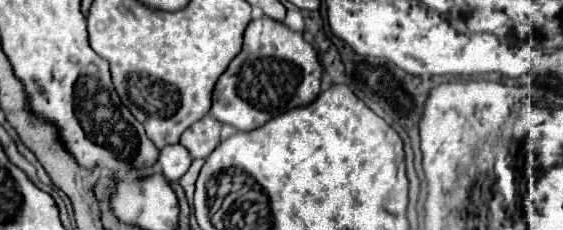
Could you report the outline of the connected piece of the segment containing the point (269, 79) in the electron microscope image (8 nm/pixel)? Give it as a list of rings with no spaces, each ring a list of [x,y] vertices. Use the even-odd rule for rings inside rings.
[[[267,16],[253,18],[245,28],[241,52],[229,62],[213,88],[209,114],[237,130],[255,130],[289,108],[311,104],[319,96],[321,72],[317,52],[303,38],[303,32],[293,32]]]

